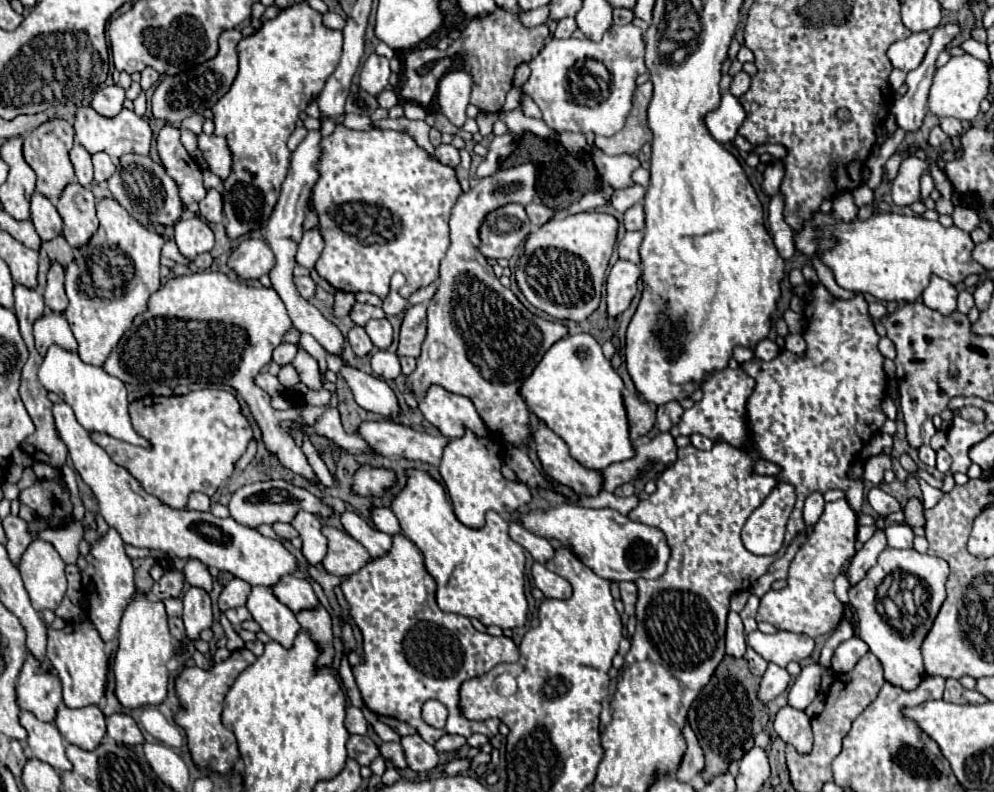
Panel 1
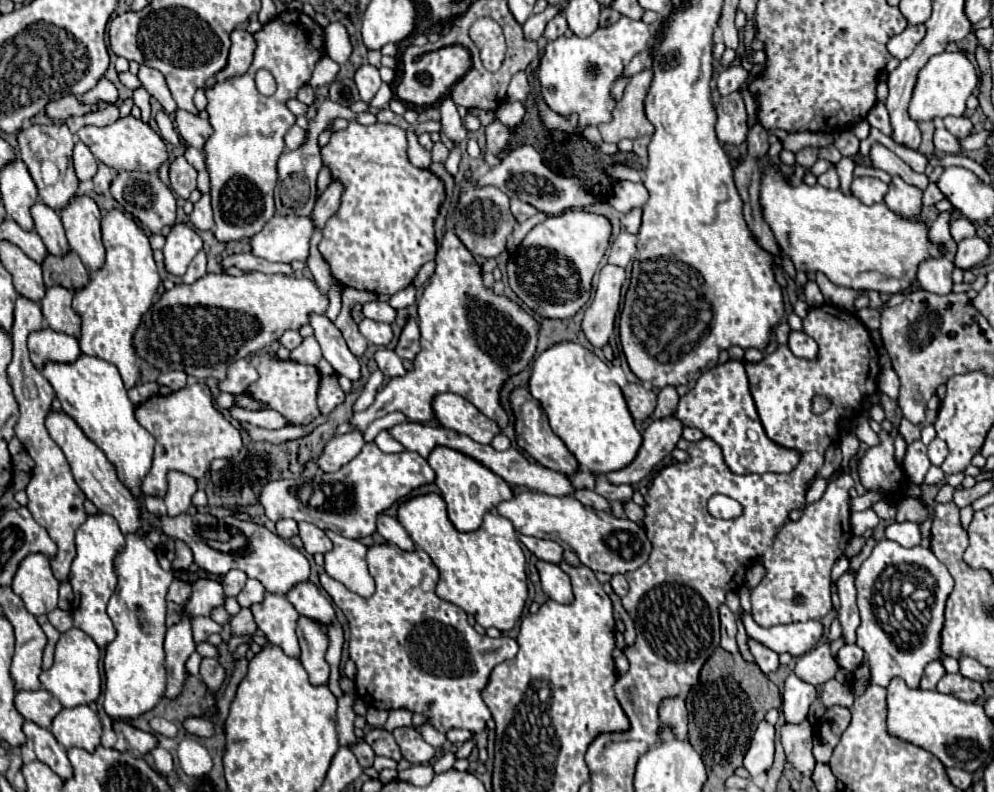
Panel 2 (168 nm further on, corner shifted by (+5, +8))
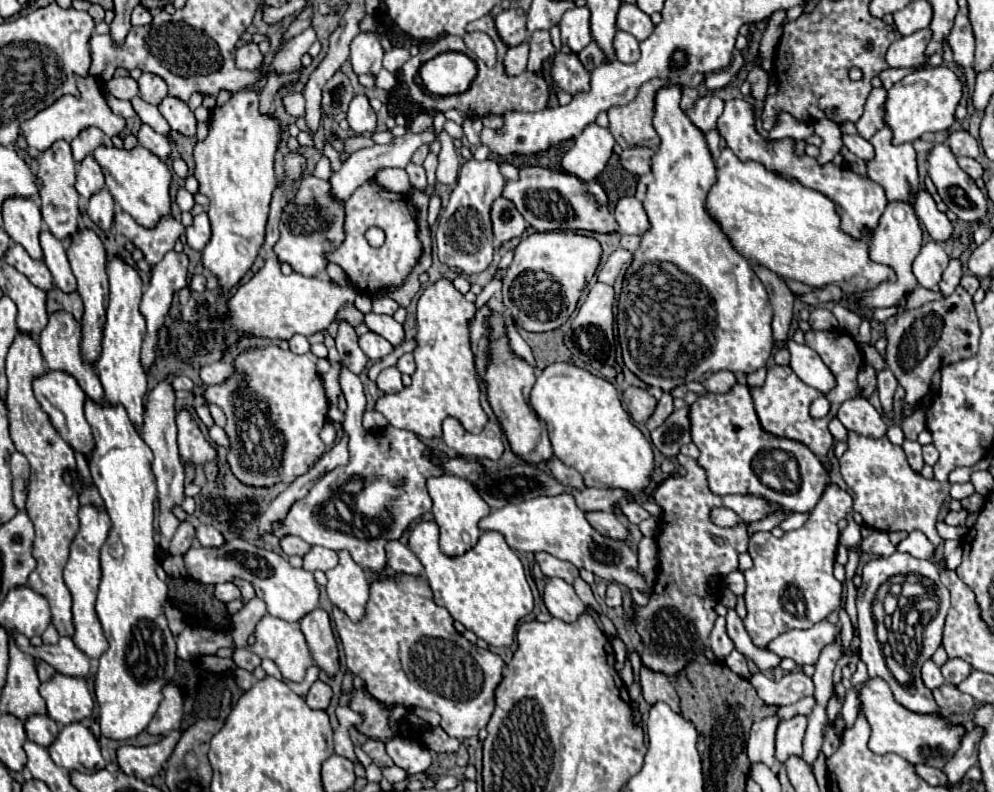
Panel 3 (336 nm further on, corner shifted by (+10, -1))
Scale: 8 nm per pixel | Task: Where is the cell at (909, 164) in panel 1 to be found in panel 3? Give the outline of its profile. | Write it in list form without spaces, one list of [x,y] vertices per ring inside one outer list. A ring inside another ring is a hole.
[[[889,201],[885,213],[881,215],[877,231],[873,235],[873,241],[869,245],[869,257],[873,261],[877,261],[877,263],[885,263],[885,265],[893,267],[895,273],[897,273],[897,281],[895,283],[881,283],[877,289],[873,289],[869,293],[863,293],[863,295],[853,295],[849,299],[851,309],[863,313],[865,309],[887,307],[887,305],[897,303],[905,293],[909,293],[909,291],[913,291],[917,287],[917,281],[915,281],[913,271],[911,271],[911,263],[917,257],[917,253],[921,251],[921,245],[923,245],[921,235],[923,235],[923,229],[921,229],[921,223],[919,223],[913,207],[909,207],[909,203],[893,203],[893,201]]]

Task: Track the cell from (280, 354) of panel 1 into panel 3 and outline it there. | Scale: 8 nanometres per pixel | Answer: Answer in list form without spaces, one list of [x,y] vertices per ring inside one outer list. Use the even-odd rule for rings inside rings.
[[[293,335],[293,337],[289,339],[289,349],[291,349],[293,353],[297,353],[297,355],[309,353],[309,341],[307,341],[307,337],[303,337],[303,335]]]

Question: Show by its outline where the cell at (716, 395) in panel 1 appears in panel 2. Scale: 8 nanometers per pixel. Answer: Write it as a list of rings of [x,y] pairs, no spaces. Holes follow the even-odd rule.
[[[726,362],[722,366],[714,366],[708,372],[704,372],[696,386],[680,398],[676,418],[690,428],[698,428],[704,432],[706,438],[714,440],[722,452],[724,462],[734,474],[786,474],[792,472],[800,462],[800,452],[784,448],[776,442],[772,442],[766,432],[762,430],[750,386],[746,384],[746,370],[742,362]]]

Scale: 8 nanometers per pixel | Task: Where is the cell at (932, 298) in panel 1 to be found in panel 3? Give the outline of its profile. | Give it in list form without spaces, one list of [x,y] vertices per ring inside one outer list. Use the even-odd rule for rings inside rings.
[[[929,241],[921,247],[919,255],[913,261],[913,275],[917,283],[925,289],[939,291],[941,275],[949,263],[949,255],[943,251],[943,247],[935,241]]]

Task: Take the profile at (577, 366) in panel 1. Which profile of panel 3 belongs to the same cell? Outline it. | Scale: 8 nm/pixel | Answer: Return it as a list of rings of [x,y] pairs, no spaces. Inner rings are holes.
[[[553,363],[545,367],[543,373],[537,377],[531,391],[531,407],[547,423],[555,457],[565,465],[577,469],[579,473],[593,477],[583,479],[587,487],[621,487],[625,491],[631,491],[633,499],[637,499],[647,487],[653,471],[653,447],[633,425],[629,413],[619,401],[617,389],[607,379],[595,377],[573,363]]]

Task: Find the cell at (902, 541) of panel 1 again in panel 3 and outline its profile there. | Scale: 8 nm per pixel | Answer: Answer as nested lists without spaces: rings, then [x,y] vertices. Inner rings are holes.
[[[911,531],[895,547],[897,547],[897,551],[905,551],[905,553],[909,553],[913,557],[919,557],[919,559],[929,559],[935,551],[935,547],[929,543],[929,539],[921,531]]]

